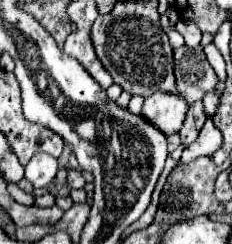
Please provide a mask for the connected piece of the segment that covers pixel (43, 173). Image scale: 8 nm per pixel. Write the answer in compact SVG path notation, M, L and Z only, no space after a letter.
M36 153L28 165L26 165L26 179L38 189L38 187L48 187L52 183L52 179L56 177L58 165L56 159L48 153Z

